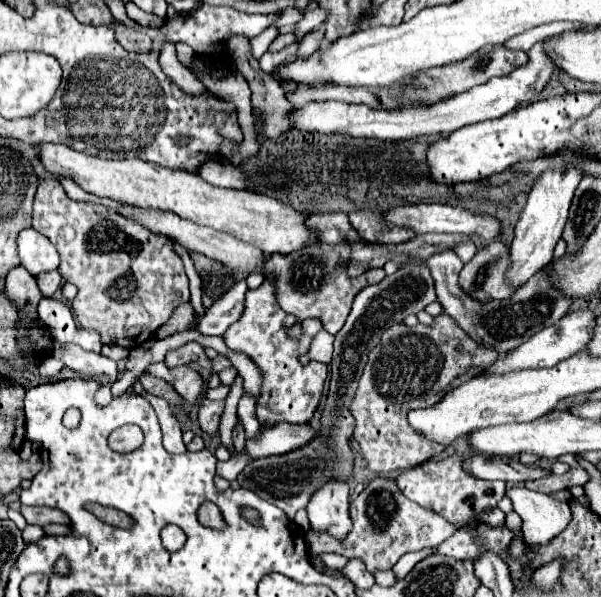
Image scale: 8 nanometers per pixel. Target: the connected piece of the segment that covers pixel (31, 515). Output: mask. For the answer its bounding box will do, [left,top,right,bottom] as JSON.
[19,506,69,526]

